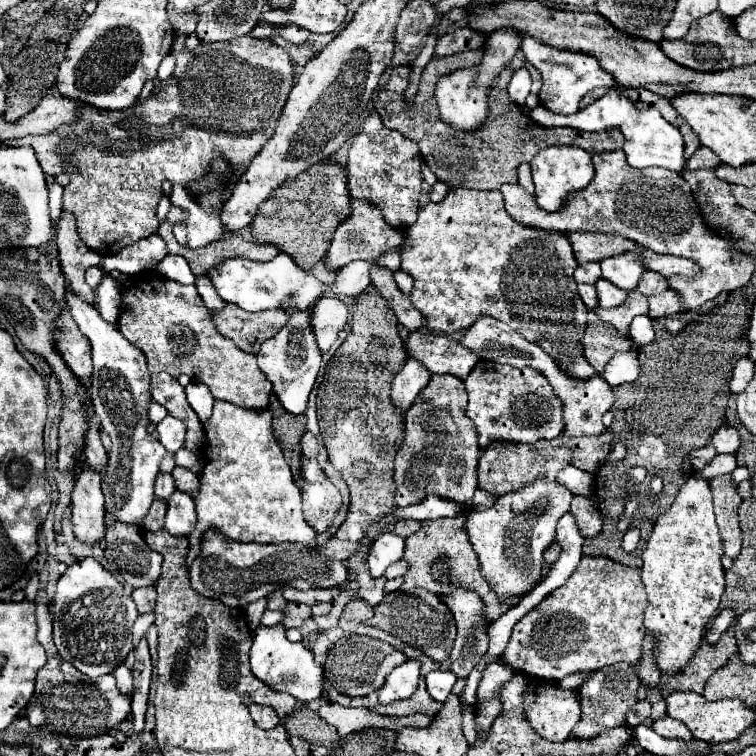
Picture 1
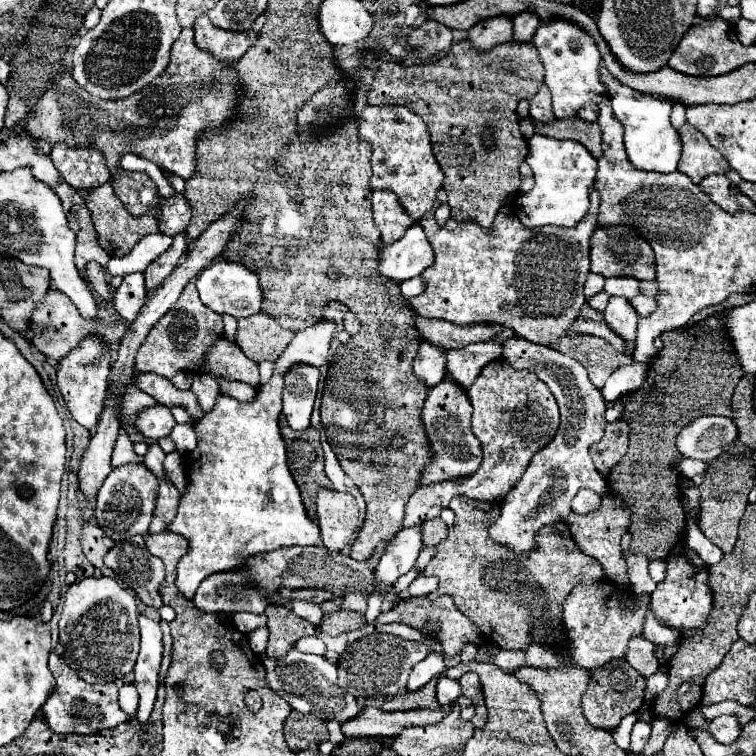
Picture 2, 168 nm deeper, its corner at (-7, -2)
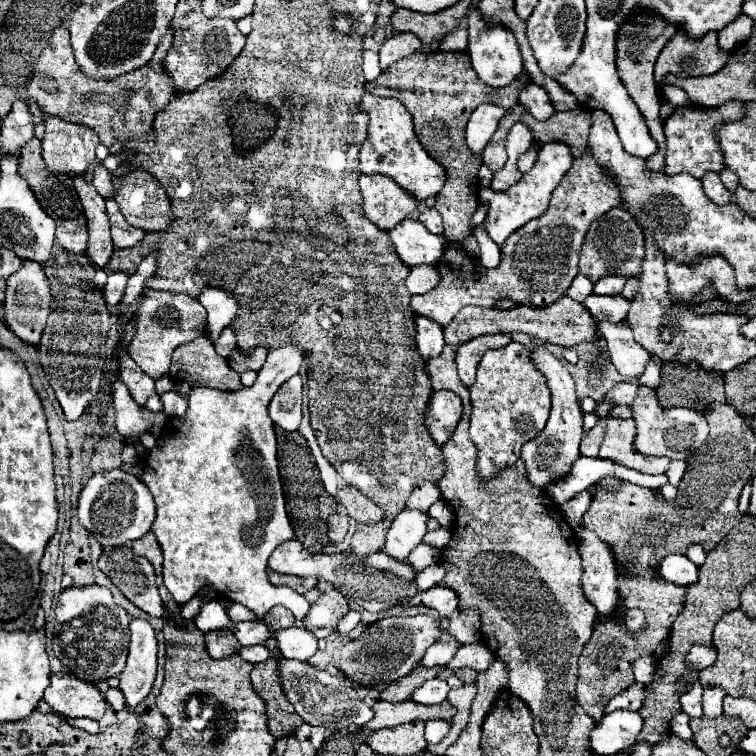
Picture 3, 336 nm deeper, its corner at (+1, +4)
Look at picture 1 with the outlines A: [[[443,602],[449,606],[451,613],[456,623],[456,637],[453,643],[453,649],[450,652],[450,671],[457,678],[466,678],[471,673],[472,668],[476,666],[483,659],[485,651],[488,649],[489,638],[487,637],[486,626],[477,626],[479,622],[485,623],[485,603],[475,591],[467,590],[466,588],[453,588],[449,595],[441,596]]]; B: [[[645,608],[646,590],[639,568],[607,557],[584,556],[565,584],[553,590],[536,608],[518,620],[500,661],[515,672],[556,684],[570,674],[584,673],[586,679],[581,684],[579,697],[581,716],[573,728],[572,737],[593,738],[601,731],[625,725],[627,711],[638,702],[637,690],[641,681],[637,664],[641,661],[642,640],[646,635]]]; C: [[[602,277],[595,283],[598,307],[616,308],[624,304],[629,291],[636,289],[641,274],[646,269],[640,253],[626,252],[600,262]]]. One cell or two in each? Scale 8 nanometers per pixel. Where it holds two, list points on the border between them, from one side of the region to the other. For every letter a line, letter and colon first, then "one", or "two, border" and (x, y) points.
A: one
B: two, border (636, 666), (630, 663), (616, 662), (585, 674)
C: two, border (602, 277), (615, 285), (627, 293)

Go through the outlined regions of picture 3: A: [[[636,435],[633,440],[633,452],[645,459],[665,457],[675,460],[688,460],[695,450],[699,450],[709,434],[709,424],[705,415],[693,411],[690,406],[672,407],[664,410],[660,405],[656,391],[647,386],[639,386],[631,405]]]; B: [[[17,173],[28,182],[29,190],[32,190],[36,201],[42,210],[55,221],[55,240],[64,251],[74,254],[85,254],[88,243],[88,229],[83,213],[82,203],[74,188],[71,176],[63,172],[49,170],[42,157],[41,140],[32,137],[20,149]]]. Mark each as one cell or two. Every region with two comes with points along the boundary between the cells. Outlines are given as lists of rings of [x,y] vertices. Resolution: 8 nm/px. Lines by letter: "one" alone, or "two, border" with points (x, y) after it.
A: one
B: one

